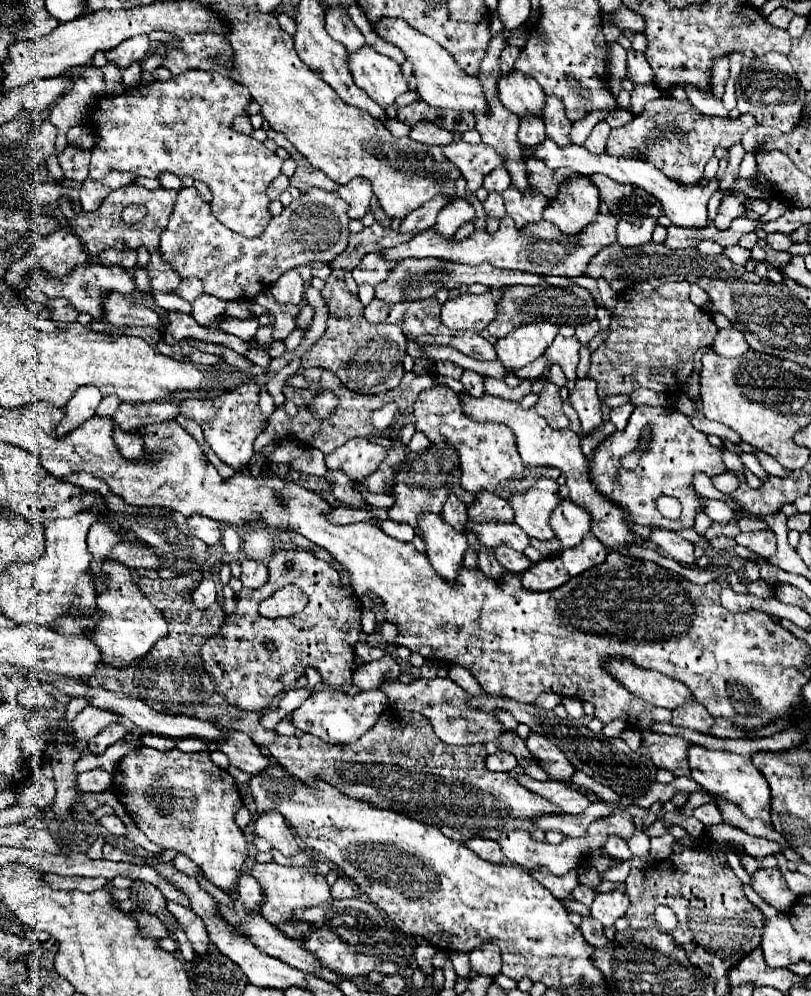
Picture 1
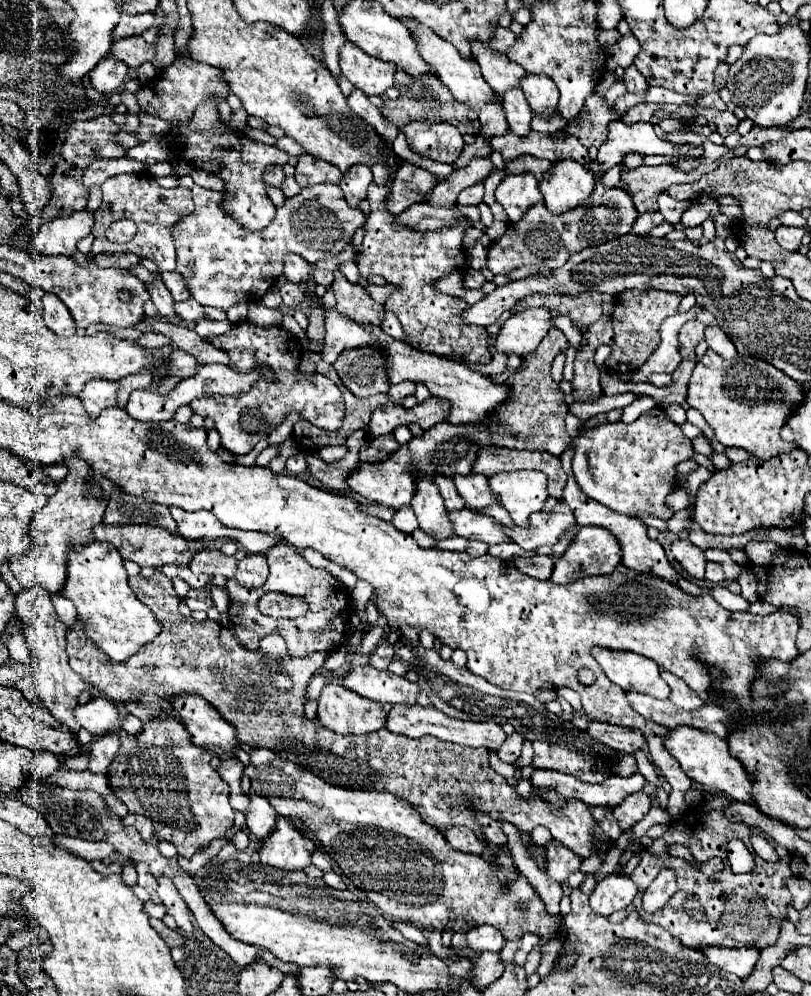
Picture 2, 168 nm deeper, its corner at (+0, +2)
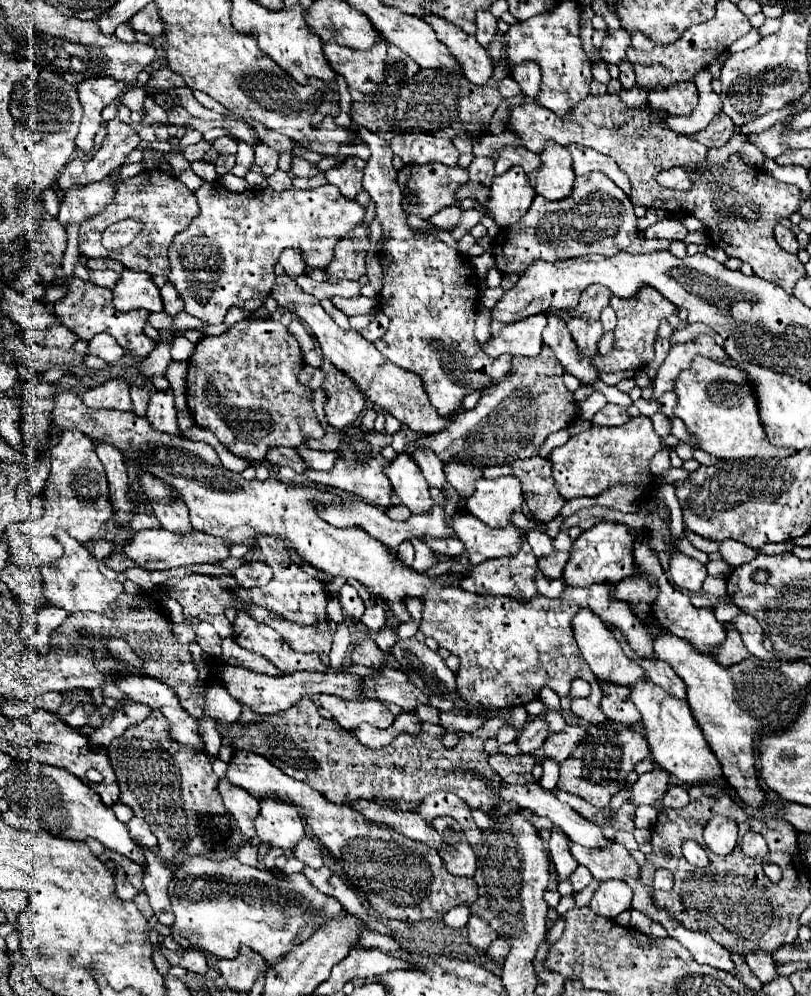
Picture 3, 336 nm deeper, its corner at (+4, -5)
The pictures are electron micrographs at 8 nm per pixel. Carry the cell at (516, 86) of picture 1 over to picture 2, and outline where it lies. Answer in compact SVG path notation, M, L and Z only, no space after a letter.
M475 42L471 46L471 50L473 50L473 58L481 66L483 78L499 96L503 96L507 90L519 86L521 80L527 76L527 72L519 64L507 60L505 54L497 52L481 42Z

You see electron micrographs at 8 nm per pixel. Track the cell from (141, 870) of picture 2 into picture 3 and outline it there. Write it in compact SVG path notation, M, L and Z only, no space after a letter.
M105 851L105 855L107 855L113 863L117 863L119 867L123 867L123 871L125 871L125 875L127 875L127 879L131 881L133 887L137 887L139 891L143 891L143 885L141 885L143 867L141 867L139 863L133 863L133 861L129 861L127 857L123 857L123 855L119 855L119 853L111 853L111 851Z

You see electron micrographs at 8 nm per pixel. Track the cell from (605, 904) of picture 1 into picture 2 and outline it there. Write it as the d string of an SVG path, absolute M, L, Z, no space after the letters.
M609 876L601 882L597 882L589 902L595 914L609 916L615 910L625 910L637 894L637 886L623 876Z

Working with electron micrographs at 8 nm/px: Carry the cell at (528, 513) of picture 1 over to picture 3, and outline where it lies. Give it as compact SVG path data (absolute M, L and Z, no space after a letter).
M515 477L501 479L479 479L475 485L475 493L465 499L465 509L475 515L479 521L489 527L505 527L509 525L511 513L519 509L523 503L521 483Z

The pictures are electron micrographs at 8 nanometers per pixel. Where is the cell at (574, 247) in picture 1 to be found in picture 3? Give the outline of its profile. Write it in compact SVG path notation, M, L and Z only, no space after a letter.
M587 173L575 177L575 187L567 199L551 203L537 195L519 223L501 229L493 241L491 253L501 273L523 273L527 265L537 259L559 263L581 255L605 255L613 257L619 251L633 255L645 255L655 251L667 251L671 241L667 239L639 239L635 229L635 213L629 197L603 173Z

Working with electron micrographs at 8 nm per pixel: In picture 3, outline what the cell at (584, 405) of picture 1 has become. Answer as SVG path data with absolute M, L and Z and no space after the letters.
M567 319L567 327L579 347L579 353L585 357L593 357L597 353L597 343L603 335L603 327L599 321L591 323L585 319Z

